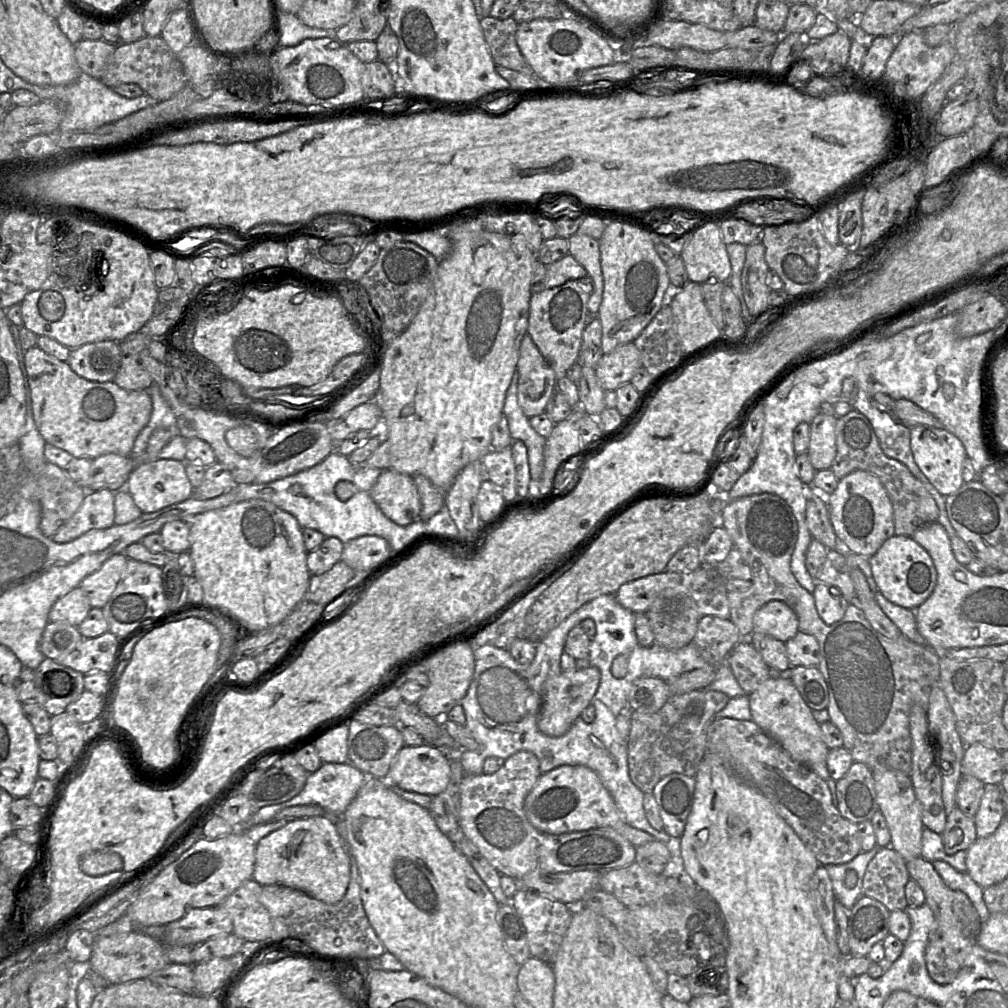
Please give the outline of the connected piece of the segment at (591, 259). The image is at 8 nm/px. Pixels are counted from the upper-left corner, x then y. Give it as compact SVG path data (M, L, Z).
M575 233L567 240L569 254L585 268L592 280L593 289L587 304L588 311L598 313L604 289L599 241L581 233Z

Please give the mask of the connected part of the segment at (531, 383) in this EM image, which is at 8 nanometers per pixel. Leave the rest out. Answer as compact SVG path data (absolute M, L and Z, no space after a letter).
M527 333L520 345L517 397L524 414L530 419L545 412L556 388L555 372Z

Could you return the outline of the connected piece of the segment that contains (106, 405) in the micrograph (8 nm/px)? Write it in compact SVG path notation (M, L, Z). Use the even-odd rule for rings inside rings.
M33 346L24 353L33 418L46 443L74 457L95 459L115 453L130 456L134 441L147 425L152 400L147 390L127 391L114 381L93 382L77 375L67 361Z

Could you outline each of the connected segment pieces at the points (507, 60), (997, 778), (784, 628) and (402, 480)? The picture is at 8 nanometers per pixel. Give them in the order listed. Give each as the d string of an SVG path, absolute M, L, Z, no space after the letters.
M485 17L480 25L495 65L534 76L534 71L523 57L517 42L517 22L512 18Z
M982 744L966 745L961 774L970 775L986 785L1000 785L1006 771L1001 752Z
M772 600L754 614L753 630L786 643L799 632L798 618L787 604Z
M383 470L370 495L384 515L399 526L420 520L421 504L412 476Z

